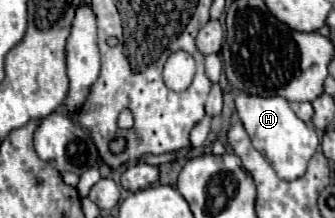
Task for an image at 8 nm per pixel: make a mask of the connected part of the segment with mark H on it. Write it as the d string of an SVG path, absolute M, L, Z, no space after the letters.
M237 94L235 106L239 118L253 142L253 146L271 162L273 170L281 180L297 180L307 172L307 164L315 150L319 148L319 138L313 128L309 128L297 114L291 110L289 102L281 96L261 98L261 96L247 96Z

